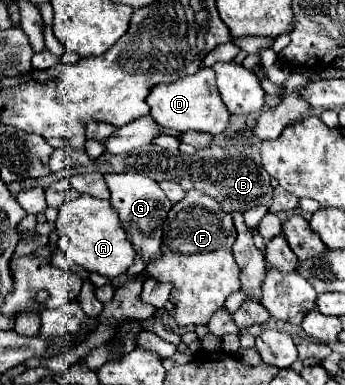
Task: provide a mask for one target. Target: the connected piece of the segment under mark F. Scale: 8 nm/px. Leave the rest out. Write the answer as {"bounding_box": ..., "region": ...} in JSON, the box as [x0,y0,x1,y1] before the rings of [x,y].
{"bounding_box":[146,191,240,327],"region":[[[188,191],[182,201],[172,205],[168,219],[164,223],[164,237],[162,237],[162,259],[152,261],[146,271],[150,277],[158,281],[170,281],[174,285],[170,293],[170,303],[174,305],[174,319],[180,327],[196,327],[196,325],[206,325],[210,321],[210,315],[214,315],[230,297],[232,293],[240,291],[238,283],[238,265],[232,255],[232,245],[234,245],[234,221],[230,215],[222,209],[218,201],[212,197],[200,193],[200,191]]]}

